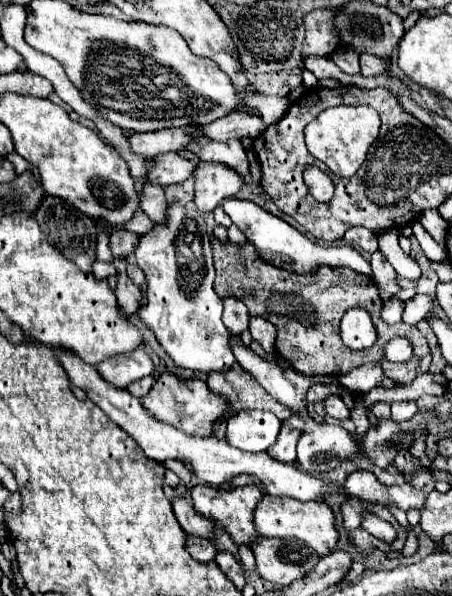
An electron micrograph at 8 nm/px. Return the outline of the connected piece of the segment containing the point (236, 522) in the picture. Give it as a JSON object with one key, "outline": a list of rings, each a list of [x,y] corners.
{"outline":[[[195,485],[191,491],[191,497],[193,497],[195,511],[201,513],[203,517],[211,517],[219,527],[229,531],[229,535],[233,537],[235,543],[251,545],[251,541],[257,539],[253,515],[257,503],[261,500],[262,493],[256,486],[245,486],[233,490],[219,489],[217,491],[215,487],[209,487],[209,485]]]}

